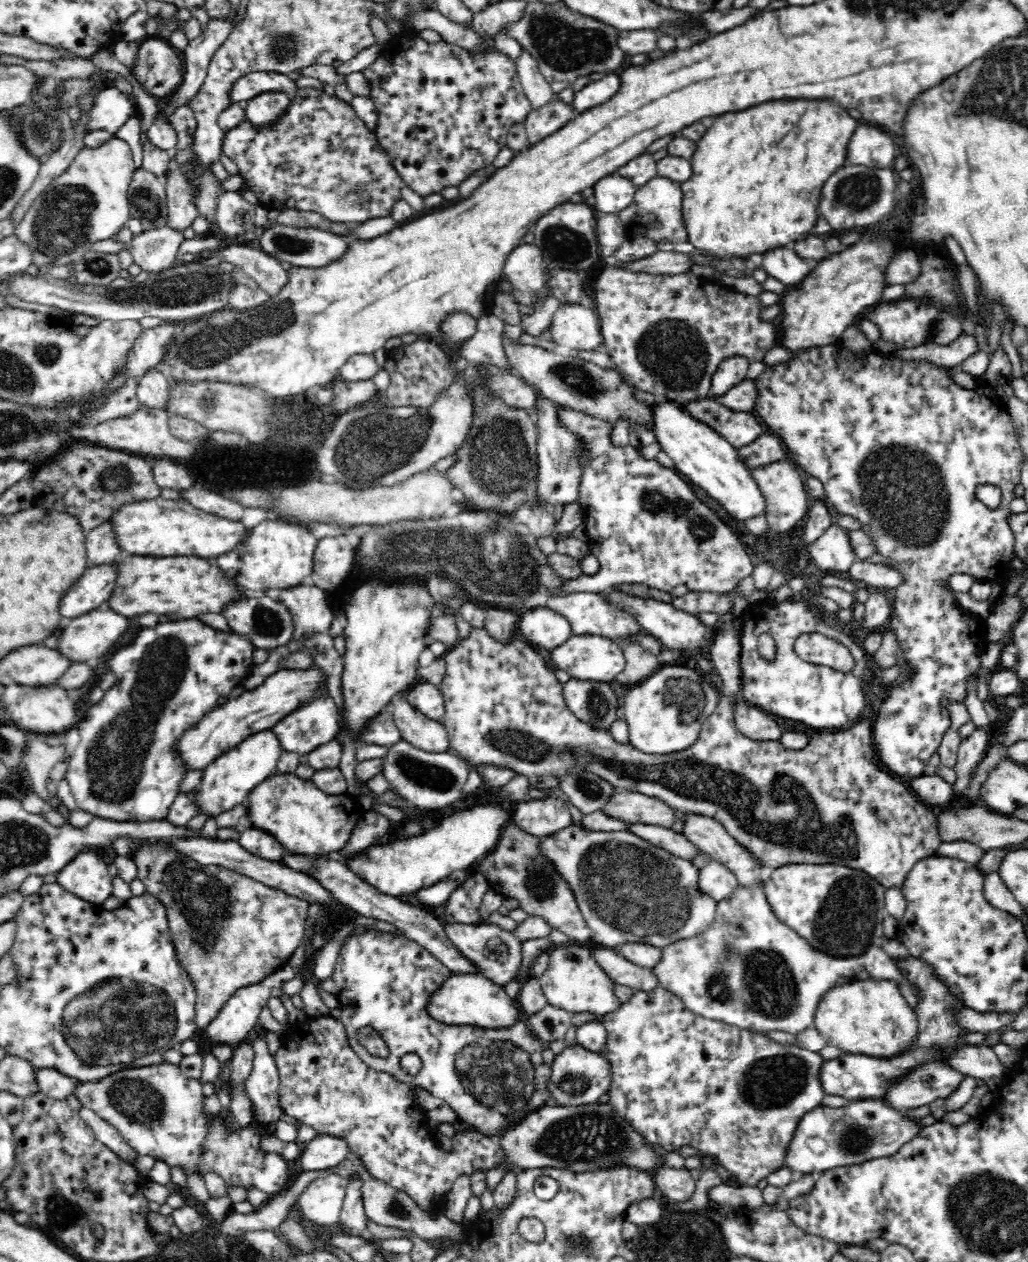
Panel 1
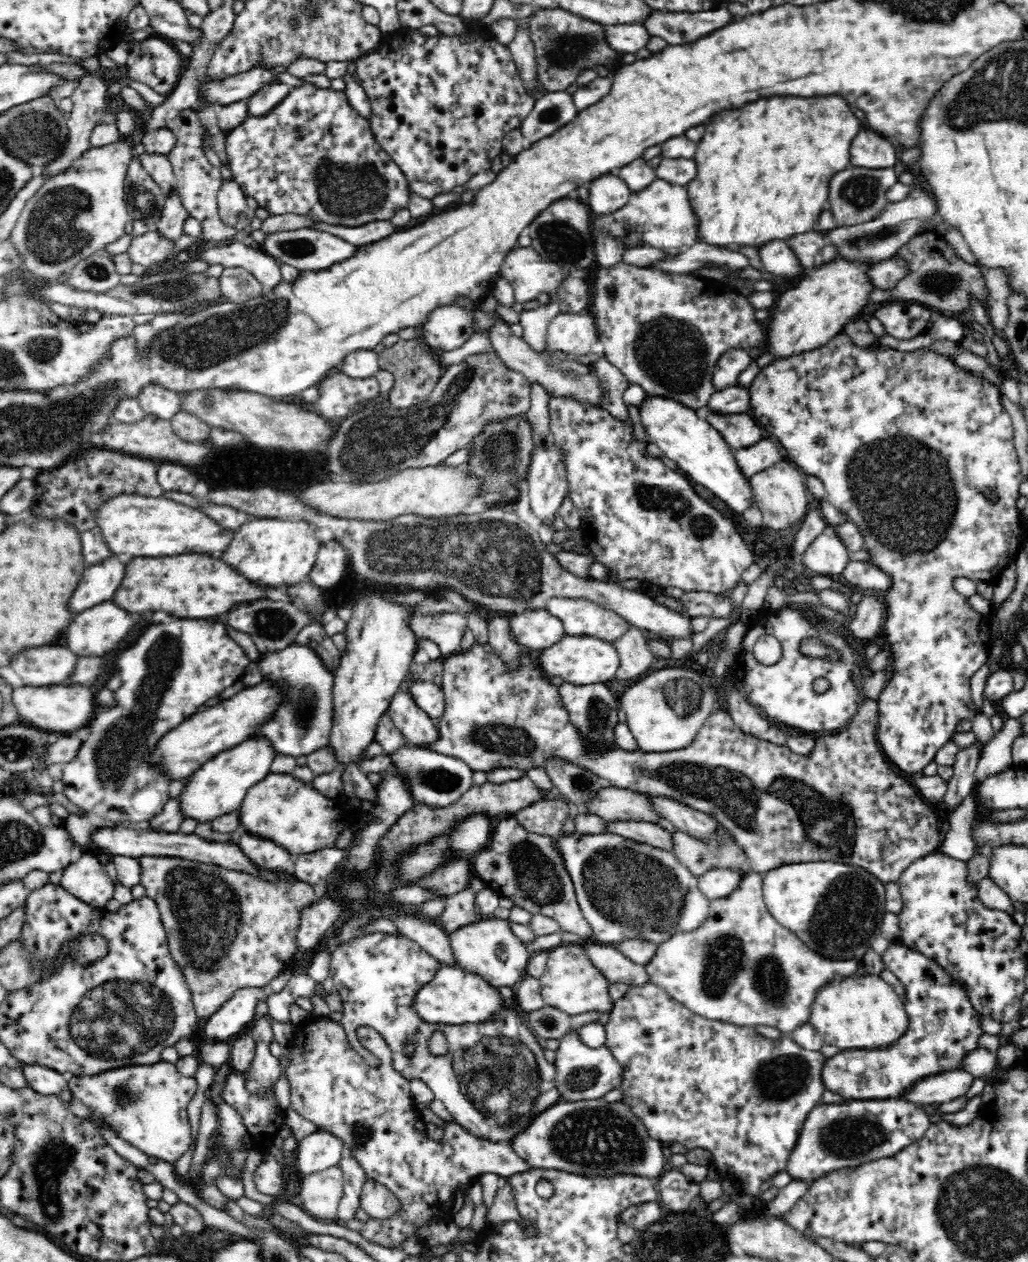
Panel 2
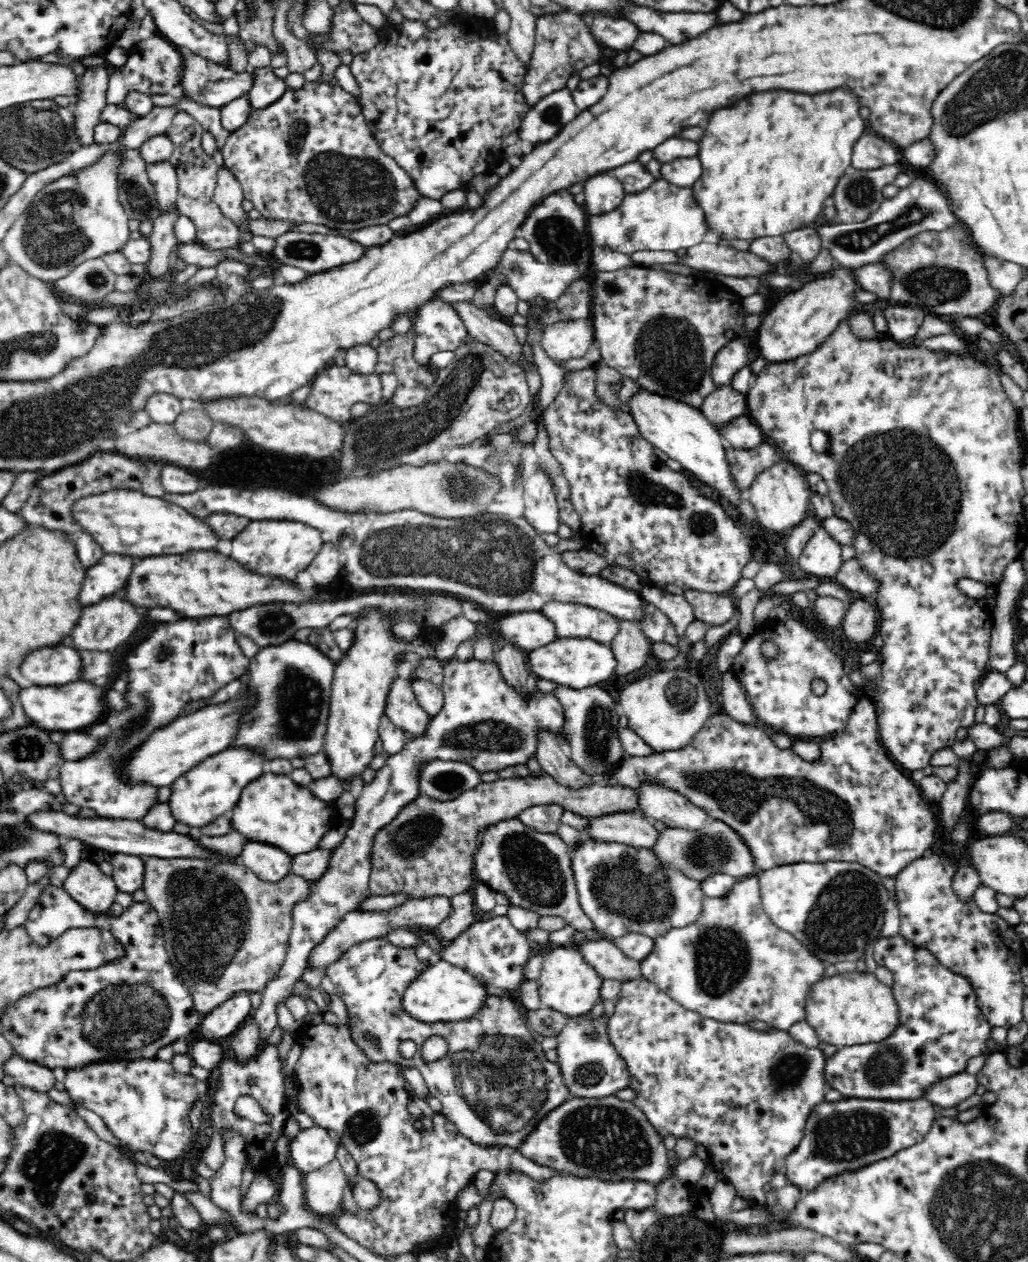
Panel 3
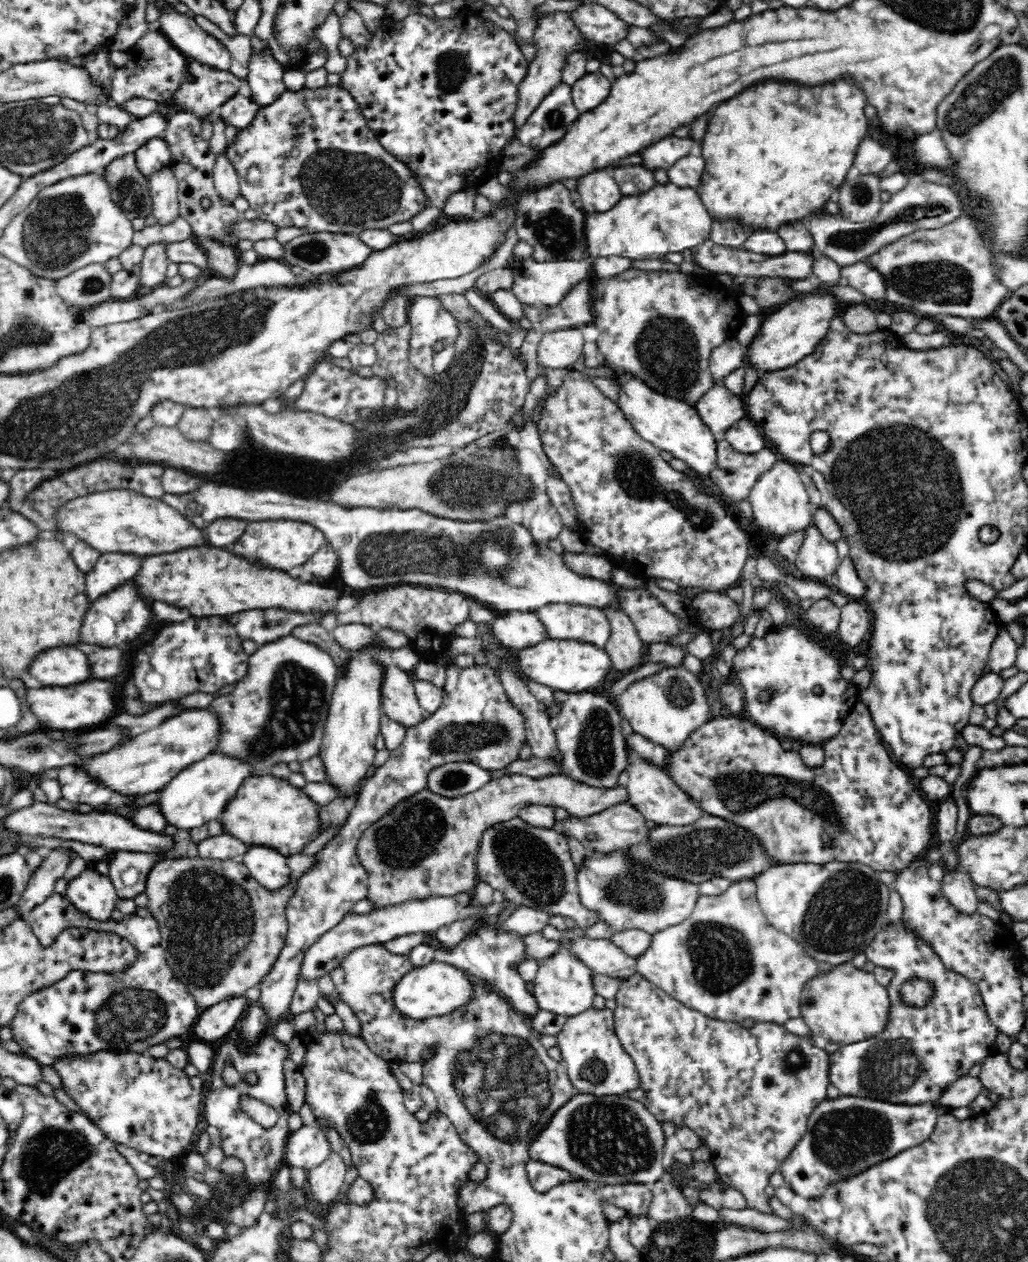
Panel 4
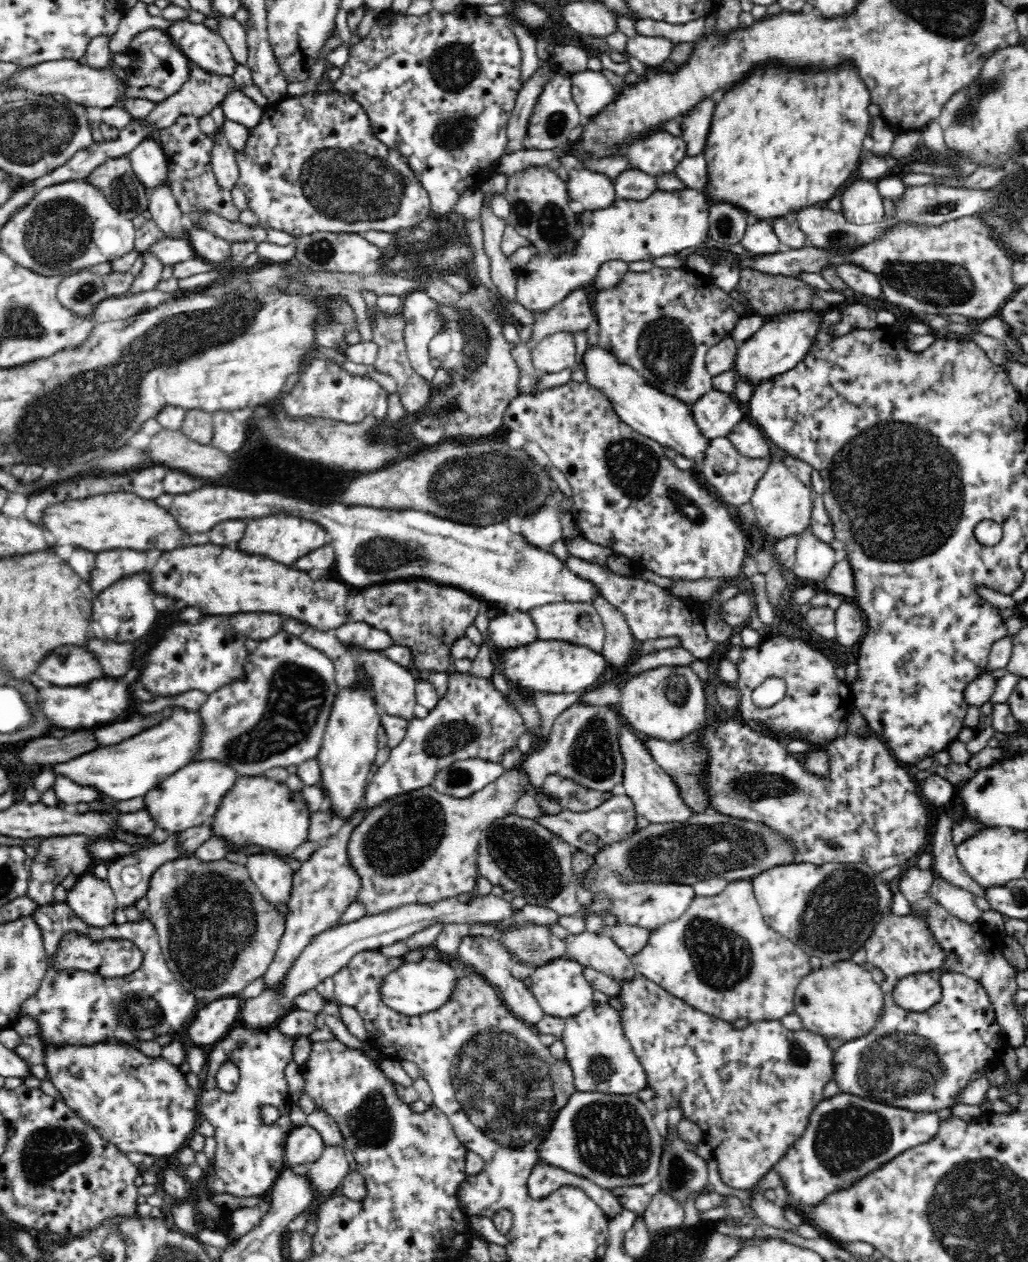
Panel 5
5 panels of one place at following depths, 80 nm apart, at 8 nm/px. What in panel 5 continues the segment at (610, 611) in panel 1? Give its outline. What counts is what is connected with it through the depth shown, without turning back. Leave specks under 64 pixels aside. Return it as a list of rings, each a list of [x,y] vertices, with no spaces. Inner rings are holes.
[[[552,602],[529,608],[528,617],[536,629],[537,640],[560,640],[582,646],[601,654],[604,642],[604,625],[590,602]]]

